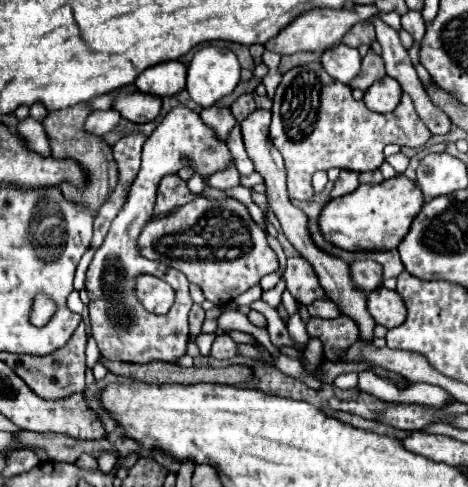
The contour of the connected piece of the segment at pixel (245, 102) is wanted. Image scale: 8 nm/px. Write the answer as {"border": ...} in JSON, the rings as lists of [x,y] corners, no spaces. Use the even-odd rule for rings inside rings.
{"border":[[[242,94],[242,96],[232,104],[232,112],[234,112],[234,116],[236,116],[238,122],[242,122],[252,110],[256,110],[252,94]]]}

